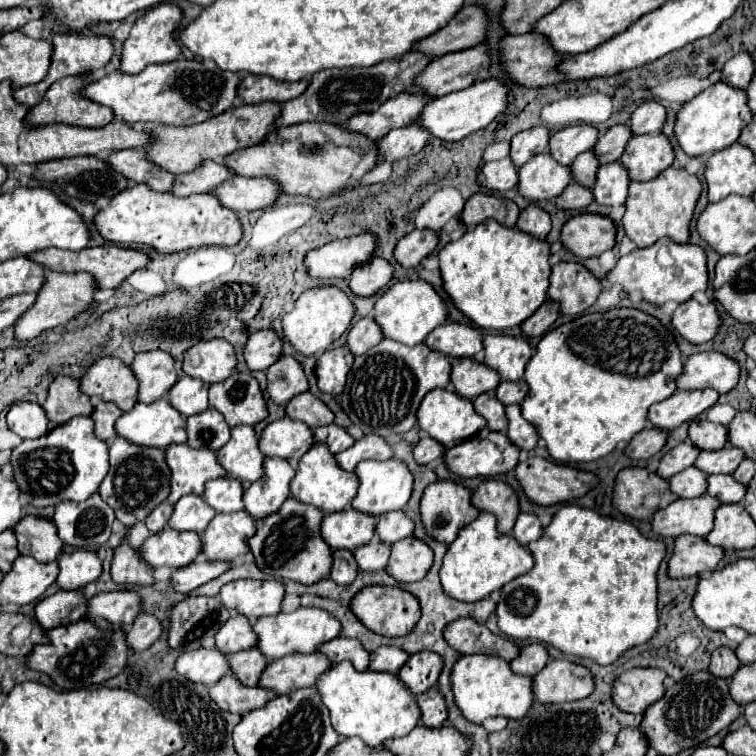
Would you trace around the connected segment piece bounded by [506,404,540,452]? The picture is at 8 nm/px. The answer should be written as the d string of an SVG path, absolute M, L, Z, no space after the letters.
M514 404L514 406L508 406L506 408L506 416L510 420L510 426L508 426L508 438L520 446L524 452L532 450L538 442L538 432L536 428L532 428L532 424L528 424L528 420L522 418L522 412L520 412L520 404Z

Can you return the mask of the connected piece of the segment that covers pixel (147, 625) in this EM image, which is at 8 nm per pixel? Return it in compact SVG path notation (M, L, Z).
M140 614L132 628L128 630L128 646L134 652L142 652L146 648L150 648L164 632L164 626L160 624L160 620L154 614Z

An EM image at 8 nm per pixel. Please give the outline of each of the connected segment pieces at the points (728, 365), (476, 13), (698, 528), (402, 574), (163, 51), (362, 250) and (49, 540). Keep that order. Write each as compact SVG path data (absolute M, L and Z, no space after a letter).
M700 352L684 362L684 374L676 380L678 390L716 388L720 394L730 392L740 378L740 366L724 352Z
M466 6L458 12L440 32L434 32L428 40L420 40L412 52L428 52L432 58L440 58L450 52L466 50L484 40L486 12L480 6Z
M698 496L690 500L676 500L666 508L660 508L654 514L652 530L654 534L666 536L680 536L680 534L694 534L694 536L708 536L714 522L714 512L720 506L720 500L714 496Z
M408 536L392 544L392 554L386 570L398 582L418 582L426 576L432 560L432 548L424 540Z
M162 2L156 4L154 8L148 8L132 26L130 36L124 40L122 46L122 58L120 58L120 72L124 74L138 74L150 64L160 64L160 62L172 62L178 58L180 48L174 40L174 30L178 22L182 20L182 10L172 4L172 2Z
M358 234L324 244L306 256L306 268L314 278L348 278L358 264L366 264L376 250L374 234Z
M24 516L16 526L20 554L34 556L38 562L52 562L60 554L64 542L56 536L56 526L48 518Z

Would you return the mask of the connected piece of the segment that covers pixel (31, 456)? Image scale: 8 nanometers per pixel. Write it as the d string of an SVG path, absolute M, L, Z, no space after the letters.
M76 416L76 418L68 420L66 424L56 426L52 432L48 432L42 438L24 440L20 446L14 448L10 464L14 466L14 478L20 486L24 502L28 502L32 506L38 506L38 508L56 506L64 500L82 502L98 490L100 482L104 480L104 476L108 472L108 444L94 436L94 424L92 424L90 416Z

